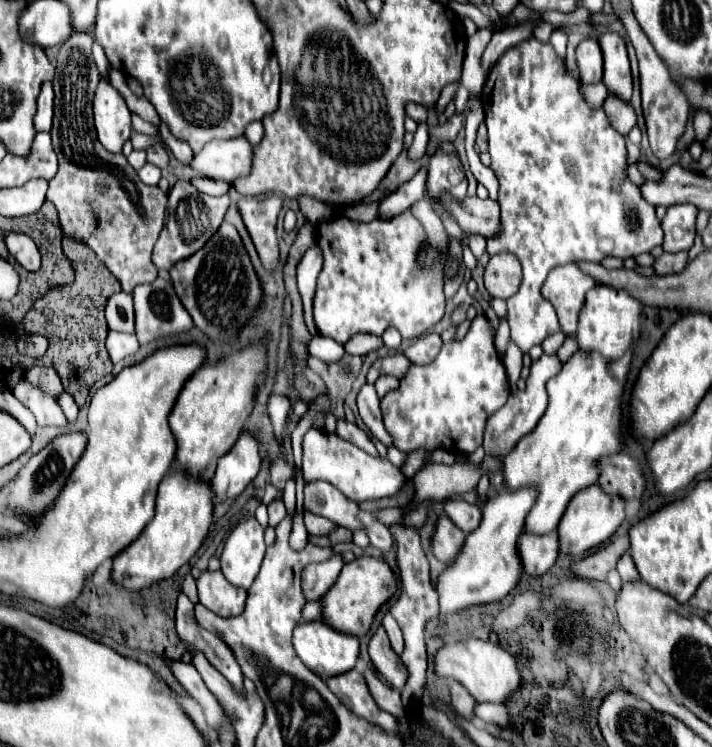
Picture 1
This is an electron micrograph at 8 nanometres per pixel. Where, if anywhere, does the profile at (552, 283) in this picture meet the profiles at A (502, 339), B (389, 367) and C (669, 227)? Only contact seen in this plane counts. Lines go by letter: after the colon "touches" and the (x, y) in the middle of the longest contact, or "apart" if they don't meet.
A: apart
B: apart
C: apart

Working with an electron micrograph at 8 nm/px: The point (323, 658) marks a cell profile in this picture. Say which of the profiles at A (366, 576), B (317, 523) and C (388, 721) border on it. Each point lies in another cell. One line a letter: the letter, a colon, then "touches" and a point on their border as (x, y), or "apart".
A: touches (338, 630)
B: apart
C: touches (340, 673)

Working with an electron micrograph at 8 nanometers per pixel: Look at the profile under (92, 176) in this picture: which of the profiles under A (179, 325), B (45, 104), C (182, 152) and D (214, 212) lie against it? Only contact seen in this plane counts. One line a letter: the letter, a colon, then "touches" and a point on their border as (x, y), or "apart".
A: touches (142, 283)
B: touches (53, 106)
C: apart
D: touches (159, 234)

